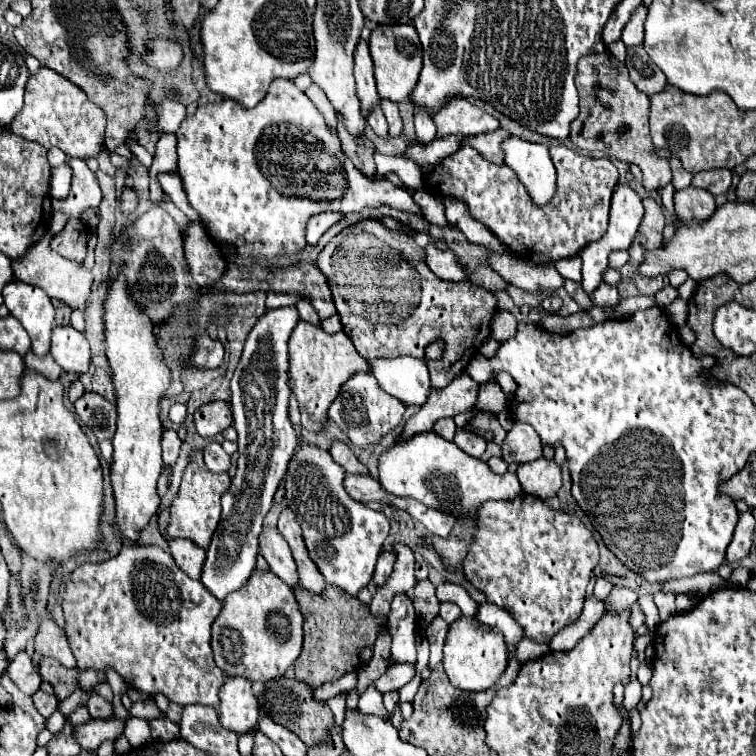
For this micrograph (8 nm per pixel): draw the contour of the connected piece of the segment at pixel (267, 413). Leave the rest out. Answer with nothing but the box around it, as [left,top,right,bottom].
[201,307,299,601]

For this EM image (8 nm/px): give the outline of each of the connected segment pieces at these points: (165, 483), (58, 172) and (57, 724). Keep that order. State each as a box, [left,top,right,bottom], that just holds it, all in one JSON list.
[[157,467,173,495],[51,163,69,199],[45,711,65,735]]

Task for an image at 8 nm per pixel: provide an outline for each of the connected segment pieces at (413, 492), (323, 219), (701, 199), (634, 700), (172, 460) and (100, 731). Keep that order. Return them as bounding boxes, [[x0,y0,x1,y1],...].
[[378,431,521,517],[305,211,343,245],[673,185,717,223],[625,679,641,711],[162,430,182,467],[75,717,125,751]]

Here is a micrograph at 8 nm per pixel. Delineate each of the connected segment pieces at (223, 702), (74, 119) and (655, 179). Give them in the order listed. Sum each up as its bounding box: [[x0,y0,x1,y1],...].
[[219,675,259,735],[9,69,105,157],[569,51,671,191]]

